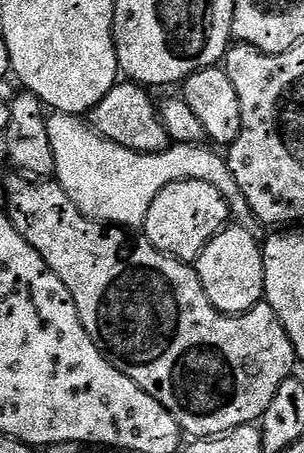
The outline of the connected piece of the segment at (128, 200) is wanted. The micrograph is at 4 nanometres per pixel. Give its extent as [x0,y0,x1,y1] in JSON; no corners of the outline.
[47,112,262,235]

